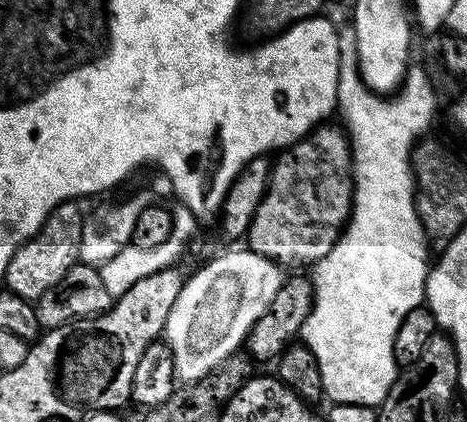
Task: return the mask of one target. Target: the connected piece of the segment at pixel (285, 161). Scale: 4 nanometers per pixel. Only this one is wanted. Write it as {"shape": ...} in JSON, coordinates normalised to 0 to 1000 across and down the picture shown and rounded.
{"shape":[[[655,327],[642,341],[627,344],[625,365],[610,365],[595,389],[587,386],[576,419],[576,443],[565,469],[546,498],[542,521],[533,528],[529,552],[531,595],[550,597],[559,609],[591,618],[602,630],[615,626],[655,626],[668,630],[694,611],[722,578],[741,524],[756,493],[756,448],[752,427],[741,415],[743,398],[722,382],[722,370],[704,360],[704,341],[696,332]]]}

